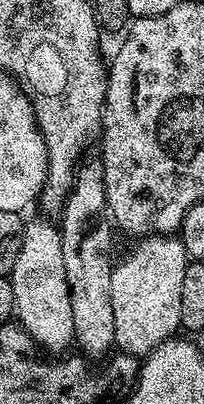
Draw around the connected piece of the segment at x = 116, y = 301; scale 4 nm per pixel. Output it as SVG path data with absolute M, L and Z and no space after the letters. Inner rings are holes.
M144 236L124 259L112 267L110 300L114 304L114 336L123 353L146 356L158 344L181 329L182 276L186 276L188 253L179 237Z

